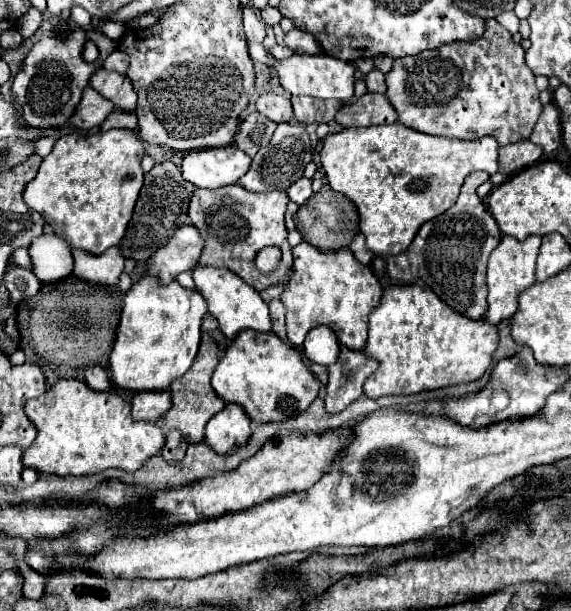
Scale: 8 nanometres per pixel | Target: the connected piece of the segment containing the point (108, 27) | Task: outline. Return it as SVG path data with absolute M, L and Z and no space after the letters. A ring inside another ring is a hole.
M107 21L101 26L101 31L111 40L119 39L125 30L125 25L111 21Z

